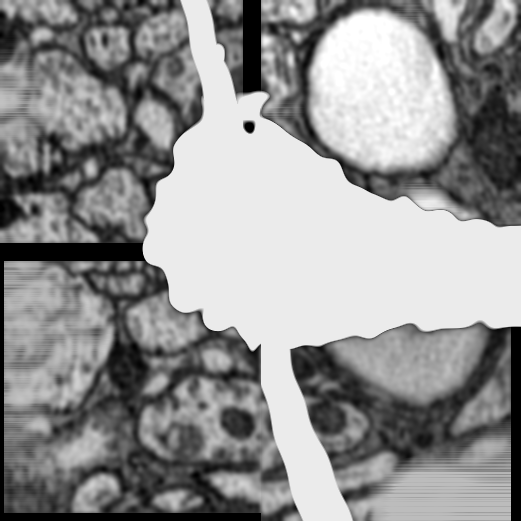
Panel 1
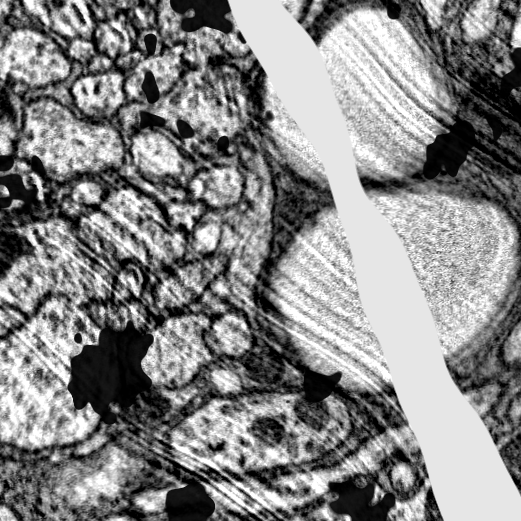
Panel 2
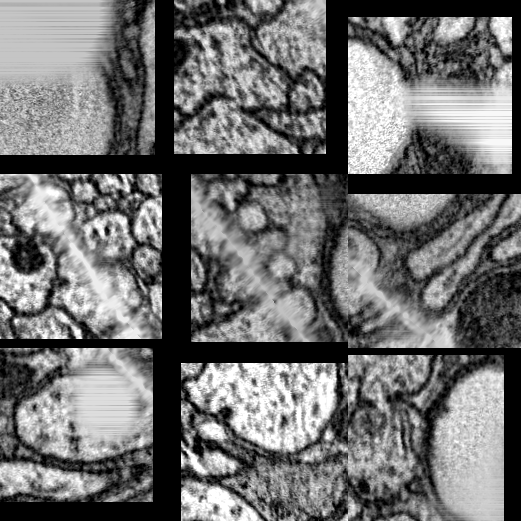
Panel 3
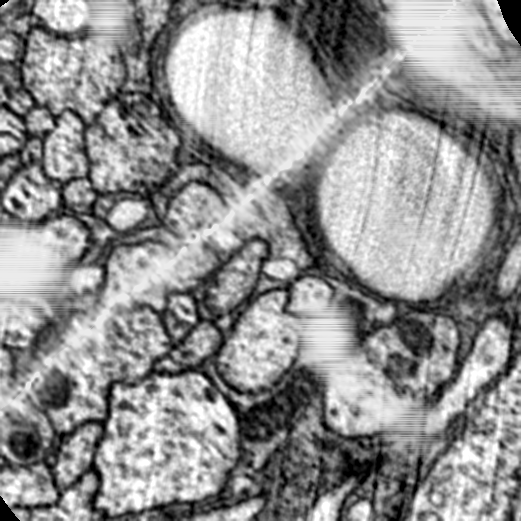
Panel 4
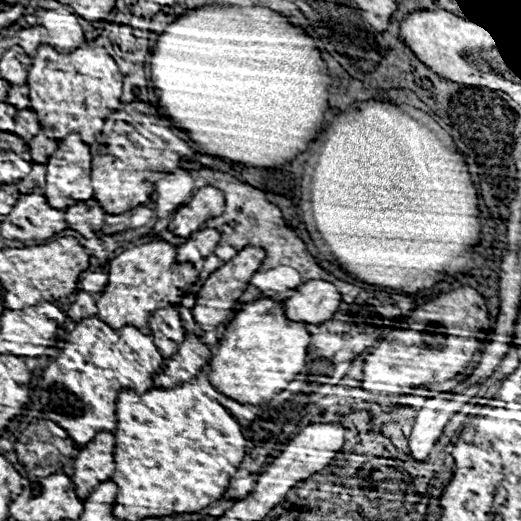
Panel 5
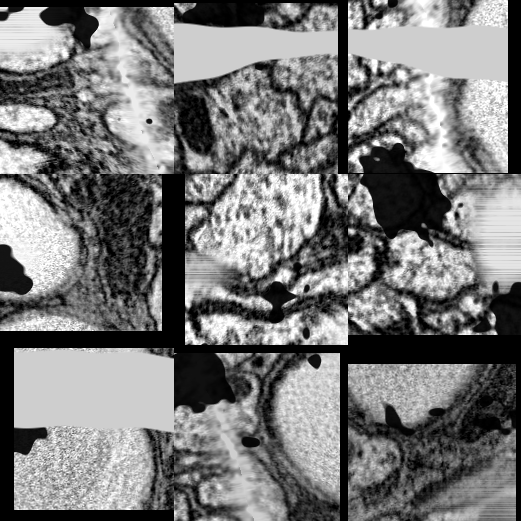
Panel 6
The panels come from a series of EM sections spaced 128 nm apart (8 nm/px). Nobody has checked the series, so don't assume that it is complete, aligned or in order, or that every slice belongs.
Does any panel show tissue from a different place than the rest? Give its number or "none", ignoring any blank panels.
none

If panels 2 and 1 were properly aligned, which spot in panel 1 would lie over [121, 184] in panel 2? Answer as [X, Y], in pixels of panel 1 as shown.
[118, 158]

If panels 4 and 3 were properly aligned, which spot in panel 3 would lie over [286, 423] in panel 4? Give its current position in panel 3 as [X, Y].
[0, 391]

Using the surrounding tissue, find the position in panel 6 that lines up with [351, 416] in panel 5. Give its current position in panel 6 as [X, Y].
[54, 121]

